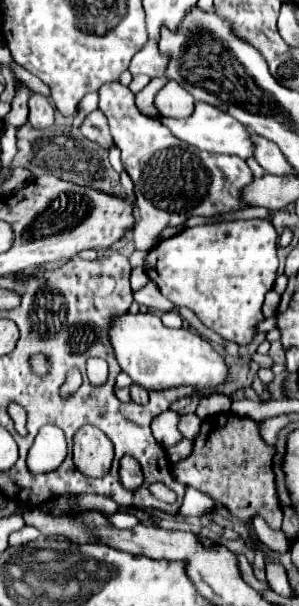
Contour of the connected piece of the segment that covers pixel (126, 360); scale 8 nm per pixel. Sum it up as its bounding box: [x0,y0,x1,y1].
[108,312,226,390]

